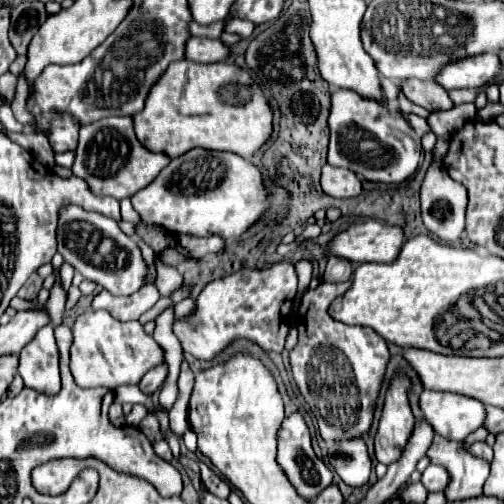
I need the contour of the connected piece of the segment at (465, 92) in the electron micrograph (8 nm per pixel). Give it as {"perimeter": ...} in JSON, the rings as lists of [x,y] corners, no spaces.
{"perimeter":[[[456,89],[449,91],[449,97],[454,105],[459,105],[467,102],[474,102],[477,97],[477,92],[472,89]]]}

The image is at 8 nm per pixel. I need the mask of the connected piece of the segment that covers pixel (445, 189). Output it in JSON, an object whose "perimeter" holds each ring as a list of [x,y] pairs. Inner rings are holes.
{"perimeter":[[[431,164],[419,194],[421,194],[421,218],[425,228],[435,236],[439,236],[443,242],[461,242],[461,236],[465,232],[465,206],[467,206],[465,188],[459,182],[451,180],[443,166]]]}

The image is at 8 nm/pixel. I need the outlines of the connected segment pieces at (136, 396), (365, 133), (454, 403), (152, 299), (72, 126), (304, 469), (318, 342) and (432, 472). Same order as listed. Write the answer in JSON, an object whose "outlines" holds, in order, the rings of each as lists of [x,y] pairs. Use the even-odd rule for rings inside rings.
{"outlines":[[[[122,385],[115,389],[114,391],[115,397],[114,401],[124,404],[143,404],[145,408],[147,408],[148,413],[155,414],[155,406],[153,406],[153,402],[151,398],[147,395],[143,394],[137,385]]],[[[335,90],[331,94],[329,130],[331,140],[327,162],[339,168],[351,168],[365,180],[399,184],[419,166],[419,142],[415,140],[415,132],[407,118],[401,112],[393,116],[385,104],[365,100],[351,90]]],[[[421,392],[419,408],[435,434],[457,442],[475,432],[485,420],[485,406],[479,400],[449,392]]],[[[151,282],[131,296],[115,296],[113,316],[117,316],[119,320],[137,320],[143,312],[147,312],[159,300],[159,296],[161,296],[159,290]]],[[[53,116],[53,132],[49,132],[49,144],[55,152],[67,152],[77,148],[79,124],[71,116]]],[[[299,412],[287,416],[281,424],[281,432],[279,432],[279,456],[277,460],[281,460],[281,466],[285,466],[285,474],[289,474],[289,480],[293,482],[293,486],[297,488],[297,492],[301,492],[301,496],[305,496],[307,500],[315,500],[323,488],[327,488],[333,482],[333,472],[325,466],[323,460],[319,460],[311,448],[311,436],[309,436],[309,428],[303,420],[303,416]]],[[[321,282],[315,290],[305,292],[299,306],[299,342],[289,352],[293,380],[315,414],[325,442],[361,438],[369,432],[391,356],[387,342],[373,330],[335,322],[327,314],[329,304],[347,292],[349,286],[351,282]]],[[[431,464],[431,466],[427,466],[427,470],[423,472],[421,482],[423,482],[423,486],[425,486],[429,492],[439,492],[439,490],[445,490],[445,488],[449,486],[451,476],[449,476],[449,472],[447,472],[443,466]]]]}

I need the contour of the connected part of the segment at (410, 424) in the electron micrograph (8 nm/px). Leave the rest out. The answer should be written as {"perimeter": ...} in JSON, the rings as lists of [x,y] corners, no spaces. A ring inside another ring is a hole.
{"perimeter":[[[397,376],[387,392],[379,430],[375,436],[375,456],[385,466],[397,462],[411,438],[415,428],[415,418],[407,400],[409,380],[405,376]]]}

